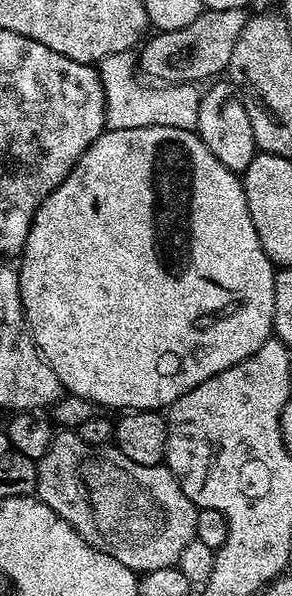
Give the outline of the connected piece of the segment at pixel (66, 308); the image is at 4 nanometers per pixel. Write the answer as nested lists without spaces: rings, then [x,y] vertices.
[[[140,126],[140,127],[139,127],[139,128],[137,128],[137,129],[136,129],[136,130],[116,130],[116,129],[115,129],[115,128],[112,128],[112,129],[109,129],[109,130],[107,130],[107,131],[105,131],[105,132],[103,132],[103,133],[102,133],[102,135],[101,135],[101,136],[99,136],[99,138],[98,138],[98,140],[97,140],[97,141],[96,141],[96,142],[92,142],[92,143],[91,143],[91,144],[90,144],[90,145],[89,145],[89,146],[88,146],[88,150],[84,150],[84,154],[83,154],[83,155],[82,155],[82,157],[81,157],[81,158],[79,158],[79,159],[78,159],[78,161],[77,161],[77,162],[76,162],[76,166],[75,166],[75,167],[74,167],[74,168],[73,168],[73,170],[71,170],[71,172],[70,172],[70,173],[69,173],[69,174],[68,174],[68,178],[64,178],[64,182],[60,182],[60,186],[56,186],[56,190],[52,190],[52,194],[48,194],[48,198],[44,198],[44,202],[43,202],[43,203],[42,203],[42,205],[41,205],[41,206],[39,206],[39,207],[38,207],[38,209],[37,209],[37,210],[36,210],[36,214],[35,214],[35,215],[34,215],[34,221],[33,221],[33,222],[32,222],[32,226],[31,226],[31,227],[30,227],[30,229],[29,229],[29,230],[28,230],[28,238],[27,238],[27,239],[26,239],[26,247],[25,247],[25,248],[23,248],[23,249],[22,249],[22,251],[21,251],[21,253],[20,253],[20,261],[21,261],[21,260],[22,260],[22,268],[21,268],[21,267],[19,267],[19,268],[18,268],[18,269],[17,269],[17,274],[18,274],[18,285],[19,285],[19,286],[20,286],[20,294],[21,294],[21,295],[22,295],[22,309],[23,309],[23,310],[24,310],[24,311],[26,311],[26,322],[27,322],[27,325],[28,325],[28,327],[29,327],[29,329],[30,329],[30,335],[31,335],[31,336],[33,336],[33,337],[34,337],[34,344],[35,344],[35,346],[37,346],[37,347],[38,347],[38,352],[39,352],[39,353],[40,353],[40,355],[42,355],[42,357],[43,357],[43,358],[45,358],[45,360],[46,360],[46,361],[47,361],[47,362],[48,362],[48,366],[49,366],[49,367],[50,367],[50,368],[51,368],[51,369],[52,369],[52,370],[53,370],[53,372],[54,372],[54,373],[55,373],[55,374],[56,374],[56,378],[60,378],[60,382],[61,382],[61,383],[62,383],[62,386],[63,386],[63,389],[65,389],[65,391],[66,391],[66,392],[67,392],[67,393],[69,393],[69,395],[72,395],[72,396],[79,396],[79,397],[80,397],[80,398],[88,398],[88,399],[89,399],[89,400],[91,400],[91,401],[92,401],[92,402],[96,402],[96,403],[97,403],[97,404],[100,404],[100,405],[102,405],[102,407],[103,407],[103,409],[106,409],[106,410],[110,410],[110,408],[122,408],[122,409],[118,409],[118,410],[165,410],[165,409],[167,409],[167,408],[169,408],[169,407],[170,407],[170,405],[172,405],[172,404],[174,404],[174,403],[175,403],[175,402],[176,402],[176,401],[177,401],[177,400],[179,400],[179,399],[180,399],[180,397],[181,397],[181,396],[183,396],[183,395],[184,395],[184,394],[188,394],[188,390],[192,390],[192,389],[193,389],[193,388],[195,388],[195,387],[196,387],[196,386],[200,386],[200,382],[204,382],[204,381],[205,381],[205,380],[207,380],[207,379],[208,379],[208,378],[212,378],[212,374],[220,374],[220,370],[228,370],[228,366],[236,366],[236,365],[237,365],[237,364],[239,364],[239,363],[240,363],[240,362],[244,362],[244,361],[245,361],[245,360],[246,360],[246,359],[247,359],[247,358],[248,358],[248,357],[250,357],[250,356],[251,356],[251,355],[252,355],[252,354],[256,354],[256,350],[260,350],[260,346],[264,346],[264,342],[265,342],[265,341],[266,341],[266,340],[269,340],[269,339],[271,339],[271,336],[272,336],[272,333],[273,333],[273,331],[274,331],[274,299],[273,299],[273,298],[272,298],[272,282],[273,282],[273,281],[274,281],[274,273],[275,273],[275,271],[276,271],[276,265],[274,265],[274,263],[273,263],[273,262],[271,262],[271,261],[270,261],[270,259],[269,259],[269,258],[268,258],[268,254],[264,254],[264,250],[263,250],[263,249],[262,249],[262,247],[261,247],[261,246],[260,246],[260,238],[259,238],[259,237],[258,237],[258,235],[257,235],[257,234],[256,234],[256,226],[252,226],[252,214],[251,214],[251,213],[250,213],[250,211],[249,211],[249,210],[248,210],[248,198],[247,198],[247,197],[246,197],[246,191],[245,191],[245,190],[243,190],[243,189],[242,189],[242,181],[241,181],[241,179],[240,179],[240,176],[239,176],[239,173],[236,173],[236,172],[233,172],[233,171],[232,171],[232,170],[228,170],[228,166],[224,166],[224,162],[220,162],[220,158],[216,158],[216,154],[212,154],[212,150],[208,150],[208,146],[204,146],[204,142],[203,142],[203,141],[202,141],[202,140],[201,140],[201,139],[200,139],[200,138],[199,138],[199,137],[198,137],[198,133],[197,133],[197,131],[193,131],[193,132],[189,132],[189,131],[188,131],[188,130],[172,130],[172,126]]]

